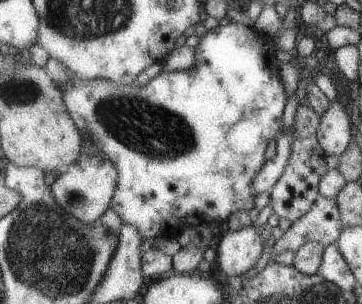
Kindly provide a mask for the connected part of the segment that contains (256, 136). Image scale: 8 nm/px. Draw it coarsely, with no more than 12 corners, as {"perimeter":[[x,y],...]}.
{"perimeter":[[276,38],[59,83],[143,239],[249,213],[283,129]]}

